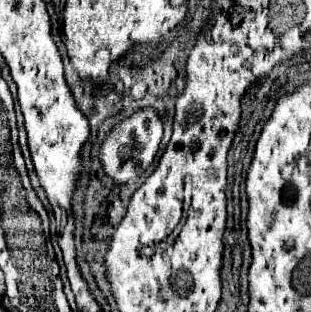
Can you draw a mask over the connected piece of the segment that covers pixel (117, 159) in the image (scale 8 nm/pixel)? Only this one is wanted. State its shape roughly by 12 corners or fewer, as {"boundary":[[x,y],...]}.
{"boundary":[[151,109],[101,143],[105,173],[135,181],[153,163],[163,125]]}

